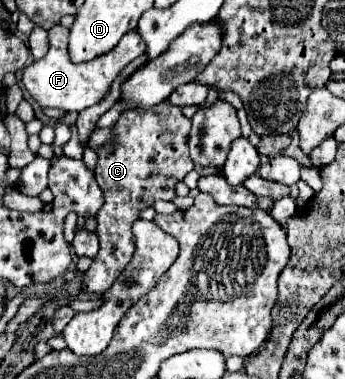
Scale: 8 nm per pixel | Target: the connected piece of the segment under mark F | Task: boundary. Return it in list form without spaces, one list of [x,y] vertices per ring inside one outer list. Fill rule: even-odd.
[[[55,24],[53,28],[47,30],[47,34],[49,34],[49,52],[41,60],[27,66],[23,72],[23,86],[33,96],[33,100],[37,100],[43,108],[81,112],[81,110],[97,104],[105,96],[105,92],[107,92],[109,84],[115,80],[115,76],[131,60],[135,60],[137,56],[141,56],[145,52],[143,38],[139,36],[137,30],[133,30],[131,34],[125,34],[123,40],[111,52],[97,56],[95,60],[75,64],[69,56],[69,28]]]

